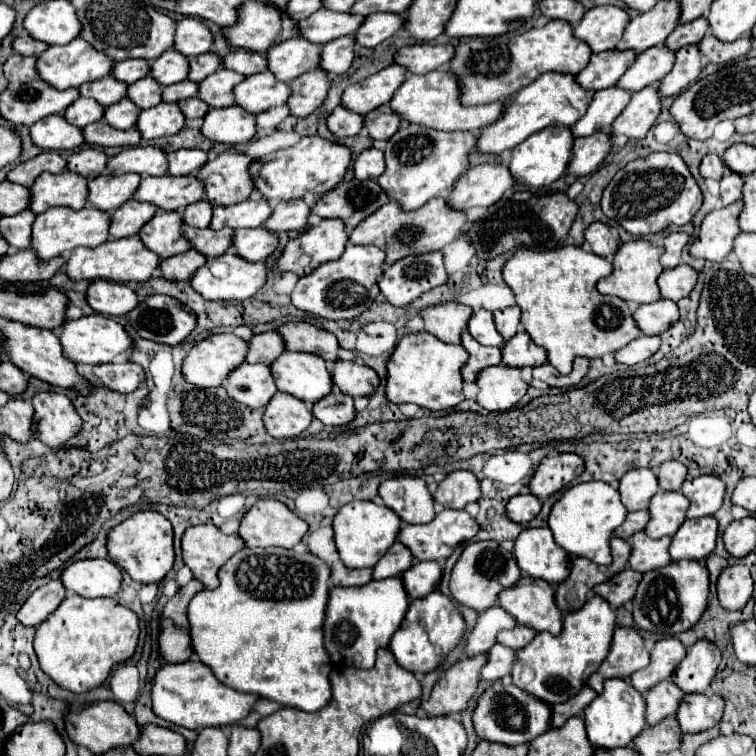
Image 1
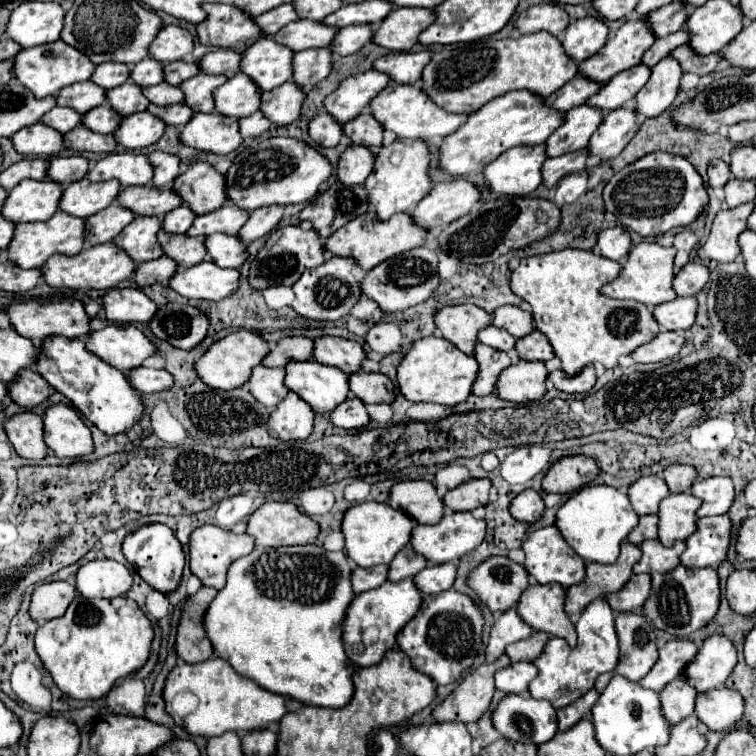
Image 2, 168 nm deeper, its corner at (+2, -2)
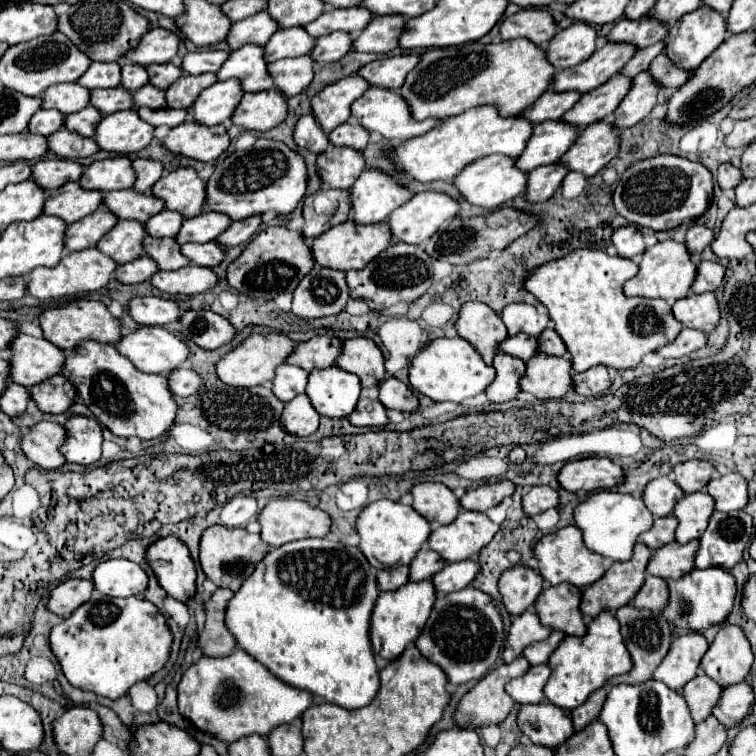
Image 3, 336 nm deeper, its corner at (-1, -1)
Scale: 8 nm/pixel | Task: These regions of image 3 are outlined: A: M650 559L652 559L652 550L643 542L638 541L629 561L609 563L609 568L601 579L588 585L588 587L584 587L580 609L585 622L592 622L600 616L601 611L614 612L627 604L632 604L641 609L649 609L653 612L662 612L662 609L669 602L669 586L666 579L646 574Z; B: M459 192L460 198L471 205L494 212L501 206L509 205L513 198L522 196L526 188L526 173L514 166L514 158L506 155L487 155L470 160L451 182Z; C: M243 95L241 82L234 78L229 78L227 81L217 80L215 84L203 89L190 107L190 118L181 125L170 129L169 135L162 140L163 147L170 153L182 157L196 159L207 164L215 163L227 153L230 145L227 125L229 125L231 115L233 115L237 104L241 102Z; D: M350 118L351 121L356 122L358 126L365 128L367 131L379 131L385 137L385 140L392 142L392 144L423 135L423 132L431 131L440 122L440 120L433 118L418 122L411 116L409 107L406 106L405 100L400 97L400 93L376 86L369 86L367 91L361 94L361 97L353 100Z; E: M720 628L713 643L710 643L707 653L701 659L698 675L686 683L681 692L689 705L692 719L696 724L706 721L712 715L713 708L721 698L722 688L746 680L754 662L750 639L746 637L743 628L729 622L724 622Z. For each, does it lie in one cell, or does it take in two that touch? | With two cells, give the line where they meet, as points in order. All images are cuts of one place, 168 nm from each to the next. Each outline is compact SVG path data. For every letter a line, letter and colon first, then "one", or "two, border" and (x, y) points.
A: two, border (647, 575), (640, 589), (631, 600), (632, 603)
B: one
C: two, border (189, 118), (207, 126), (222, 123), (226, 125)
D: one
E: two, border (699, 671), (701, 670), (710, 676), (722, 687)

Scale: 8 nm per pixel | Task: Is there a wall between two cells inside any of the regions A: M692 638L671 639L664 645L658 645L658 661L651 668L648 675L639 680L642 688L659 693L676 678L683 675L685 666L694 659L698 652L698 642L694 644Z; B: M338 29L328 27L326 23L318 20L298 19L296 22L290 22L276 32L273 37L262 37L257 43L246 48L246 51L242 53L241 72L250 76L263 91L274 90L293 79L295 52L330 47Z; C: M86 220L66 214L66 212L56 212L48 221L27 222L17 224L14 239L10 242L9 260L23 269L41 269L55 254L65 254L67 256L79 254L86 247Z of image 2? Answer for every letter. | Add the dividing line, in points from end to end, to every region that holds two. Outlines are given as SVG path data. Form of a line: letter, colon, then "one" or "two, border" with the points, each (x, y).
A: one
B: two, border (273, 36), (279, 43), (286, 45), (294, 52)
C: one

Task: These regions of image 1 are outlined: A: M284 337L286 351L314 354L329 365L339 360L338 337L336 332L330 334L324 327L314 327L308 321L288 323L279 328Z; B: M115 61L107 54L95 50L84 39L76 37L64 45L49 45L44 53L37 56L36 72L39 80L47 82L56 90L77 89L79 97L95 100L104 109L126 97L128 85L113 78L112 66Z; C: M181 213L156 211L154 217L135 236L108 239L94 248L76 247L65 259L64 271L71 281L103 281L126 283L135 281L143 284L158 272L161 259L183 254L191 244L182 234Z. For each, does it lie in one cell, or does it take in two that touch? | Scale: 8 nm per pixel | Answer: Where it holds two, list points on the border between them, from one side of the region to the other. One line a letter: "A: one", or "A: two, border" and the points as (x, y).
A: one
B: two, border (110, 75), (108, 74), (92, 81), (84, 81), (77, 88)
C: two, border (137, 234), (140, 241), (160, 259)

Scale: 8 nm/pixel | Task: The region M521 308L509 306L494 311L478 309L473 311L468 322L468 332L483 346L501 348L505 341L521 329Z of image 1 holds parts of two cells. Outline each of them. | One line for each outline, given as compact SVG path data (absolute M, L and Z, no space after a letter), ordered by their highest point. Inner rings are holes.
M517 305L496 310L493 317L496 329L498 329L505 341L512 338L522 328L521 308Z
M478 309L473 311L472 317L468 322L468 332L477 342L483 346L492 346L501 348L504 346L505 340L496 329L493 313L486 309Z

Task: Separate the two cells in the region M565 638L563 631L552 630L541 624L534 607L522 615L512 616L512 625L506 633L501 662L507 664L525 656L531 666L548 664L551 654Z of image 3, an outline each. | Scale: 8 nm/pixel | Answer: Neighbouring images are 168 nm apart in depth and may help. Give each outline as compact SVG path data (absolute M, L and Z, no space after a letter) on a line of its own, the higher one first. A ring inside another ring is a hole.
M534 607L524 611L522 615L512 616L512 625L506 633L506 639L501 654L501 662L507 664L524 656L527 646L548 639L552 629L541 624Z
M552 630L548 639L544 642L538 642L527 646L524 650L524 656L529 660L531 666L548 664L551 654L557 649L558 645L565 638L563 631Z

